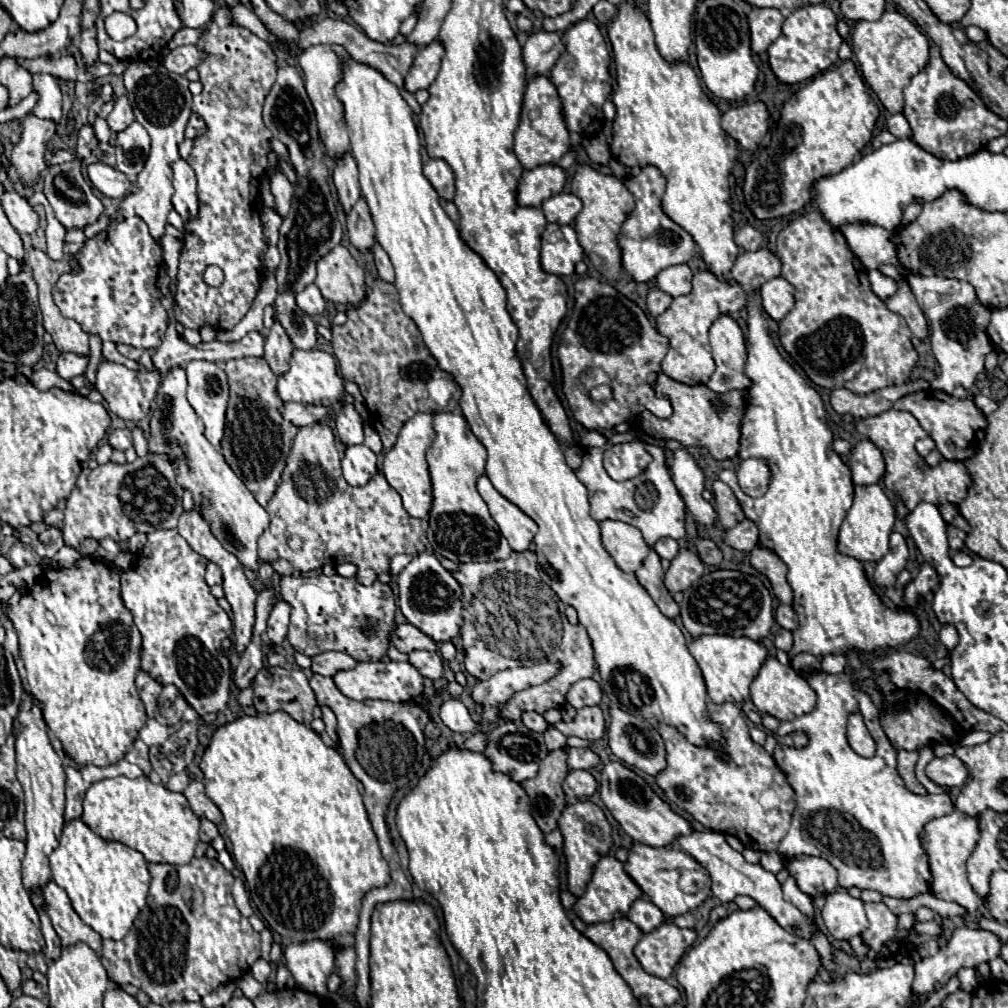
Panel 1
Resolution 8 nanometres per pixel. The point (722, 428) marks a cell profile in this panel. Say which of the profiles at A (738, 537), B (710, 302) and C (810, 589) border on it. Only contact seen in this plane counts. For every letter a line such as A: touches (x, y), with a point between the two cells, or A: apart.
A: apart
B: touches (680, 381)
C: touches (740, 423)

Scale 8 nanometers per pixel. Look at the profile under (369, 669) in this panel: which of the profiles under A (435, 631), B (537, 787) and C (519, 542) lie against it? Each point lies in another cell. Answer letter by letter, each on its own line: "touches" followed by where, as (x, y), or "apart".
A: apart
B: apart
C: apart

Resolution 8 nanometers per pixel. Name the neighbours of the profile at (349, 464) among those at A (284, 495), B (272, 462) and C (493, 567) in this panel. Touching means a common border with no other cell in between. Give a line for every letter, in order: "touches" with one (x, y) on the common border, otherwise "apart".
A: touches (357, 485)
B: apart
C: apart

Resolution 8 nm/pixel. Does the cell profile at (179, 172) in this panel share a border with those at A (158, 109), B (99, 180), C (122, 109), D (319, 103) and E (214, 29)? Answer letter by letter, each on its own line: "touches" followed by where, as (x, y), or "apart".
A: touches (171, 182)
B: apart
C: apart
D: apart
E: touches (195, 190)

